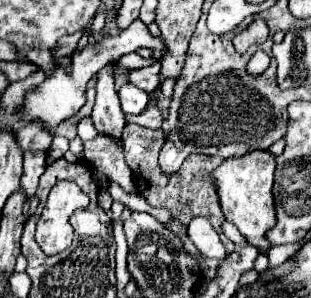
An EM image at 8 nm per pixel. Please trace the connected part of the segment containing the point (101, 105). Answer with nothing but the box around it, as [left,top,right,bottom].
[91,65,125,139]

